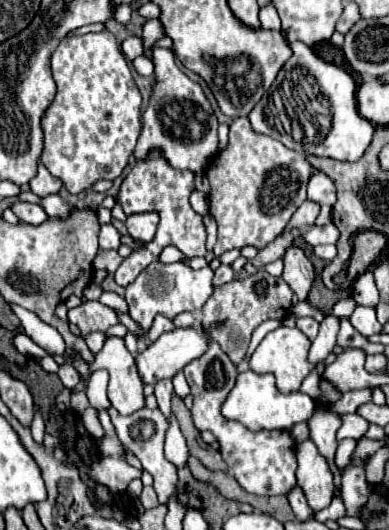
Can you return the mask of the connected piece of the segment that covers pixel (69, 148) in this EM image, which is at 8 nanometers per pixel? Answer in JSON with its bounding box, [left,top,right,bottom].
[42,31,142,193]

